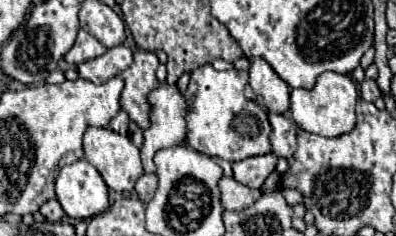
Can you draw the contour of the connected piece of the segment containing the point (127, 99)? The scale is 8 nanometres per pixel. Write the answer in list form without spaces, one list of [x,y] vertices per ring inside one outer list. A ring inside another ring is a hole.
[[[135,50],[133,64],[121,72],[121,78],[125,80],[125,88],[121,92],[121,108],[141,128],[149,126],[147,94],[157,86],[157,78],[155,78],[157,66],[159,66],[159,58],[155,52]]]

